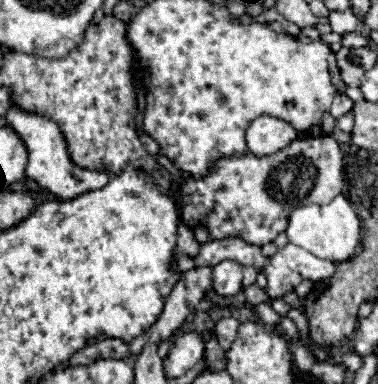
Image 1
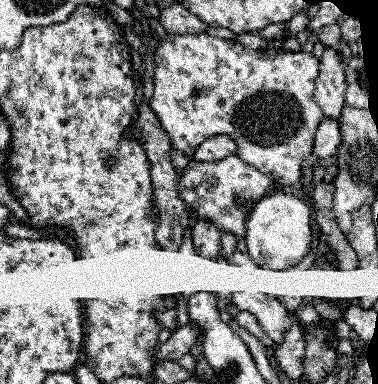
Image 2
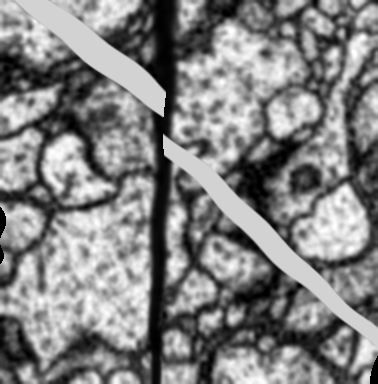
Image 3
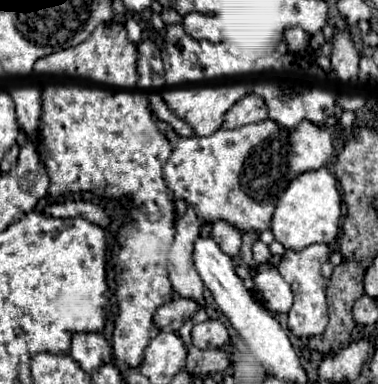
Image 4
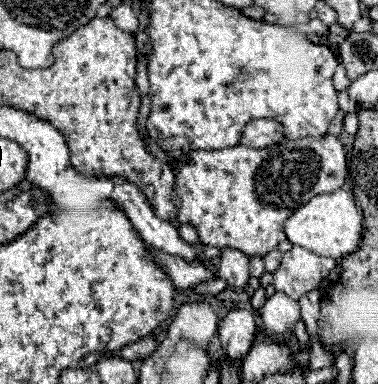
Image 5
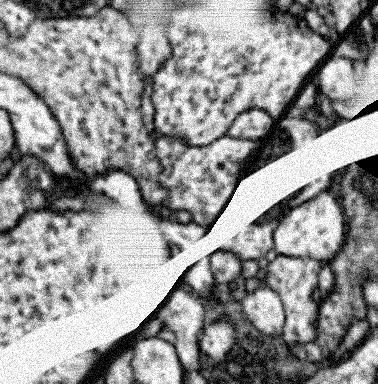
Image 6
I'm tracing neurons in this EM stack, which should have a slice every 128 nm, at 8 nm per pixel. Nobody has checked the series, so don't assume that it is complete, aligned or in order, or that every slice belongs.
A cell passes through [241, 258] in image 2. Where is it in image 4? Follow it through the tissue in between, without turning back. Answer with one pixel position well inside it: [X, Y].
[261, 252]

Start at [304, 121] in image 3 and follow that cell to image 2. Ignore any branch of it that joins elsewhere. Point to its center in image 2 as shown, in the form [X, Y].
[214, 149]

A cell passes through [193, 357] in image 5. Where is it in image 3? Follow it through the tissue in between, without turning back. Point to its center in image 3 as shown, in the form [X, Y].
[176, 344]

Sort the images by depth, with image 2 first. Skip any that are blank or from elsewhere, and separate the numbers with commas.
2, 4, 6, 5, 1, 3

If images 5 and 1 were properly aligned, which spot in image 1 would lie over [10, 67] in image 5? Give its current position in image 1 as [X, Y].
[11, 57]

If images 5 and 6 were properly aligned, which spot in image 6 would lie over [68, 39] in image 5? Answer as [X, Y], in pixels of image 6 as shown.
[70, 26]

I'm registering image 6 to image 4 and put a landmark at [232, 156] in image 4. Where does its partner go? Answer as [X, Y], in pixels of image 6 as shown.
[230, 165]

